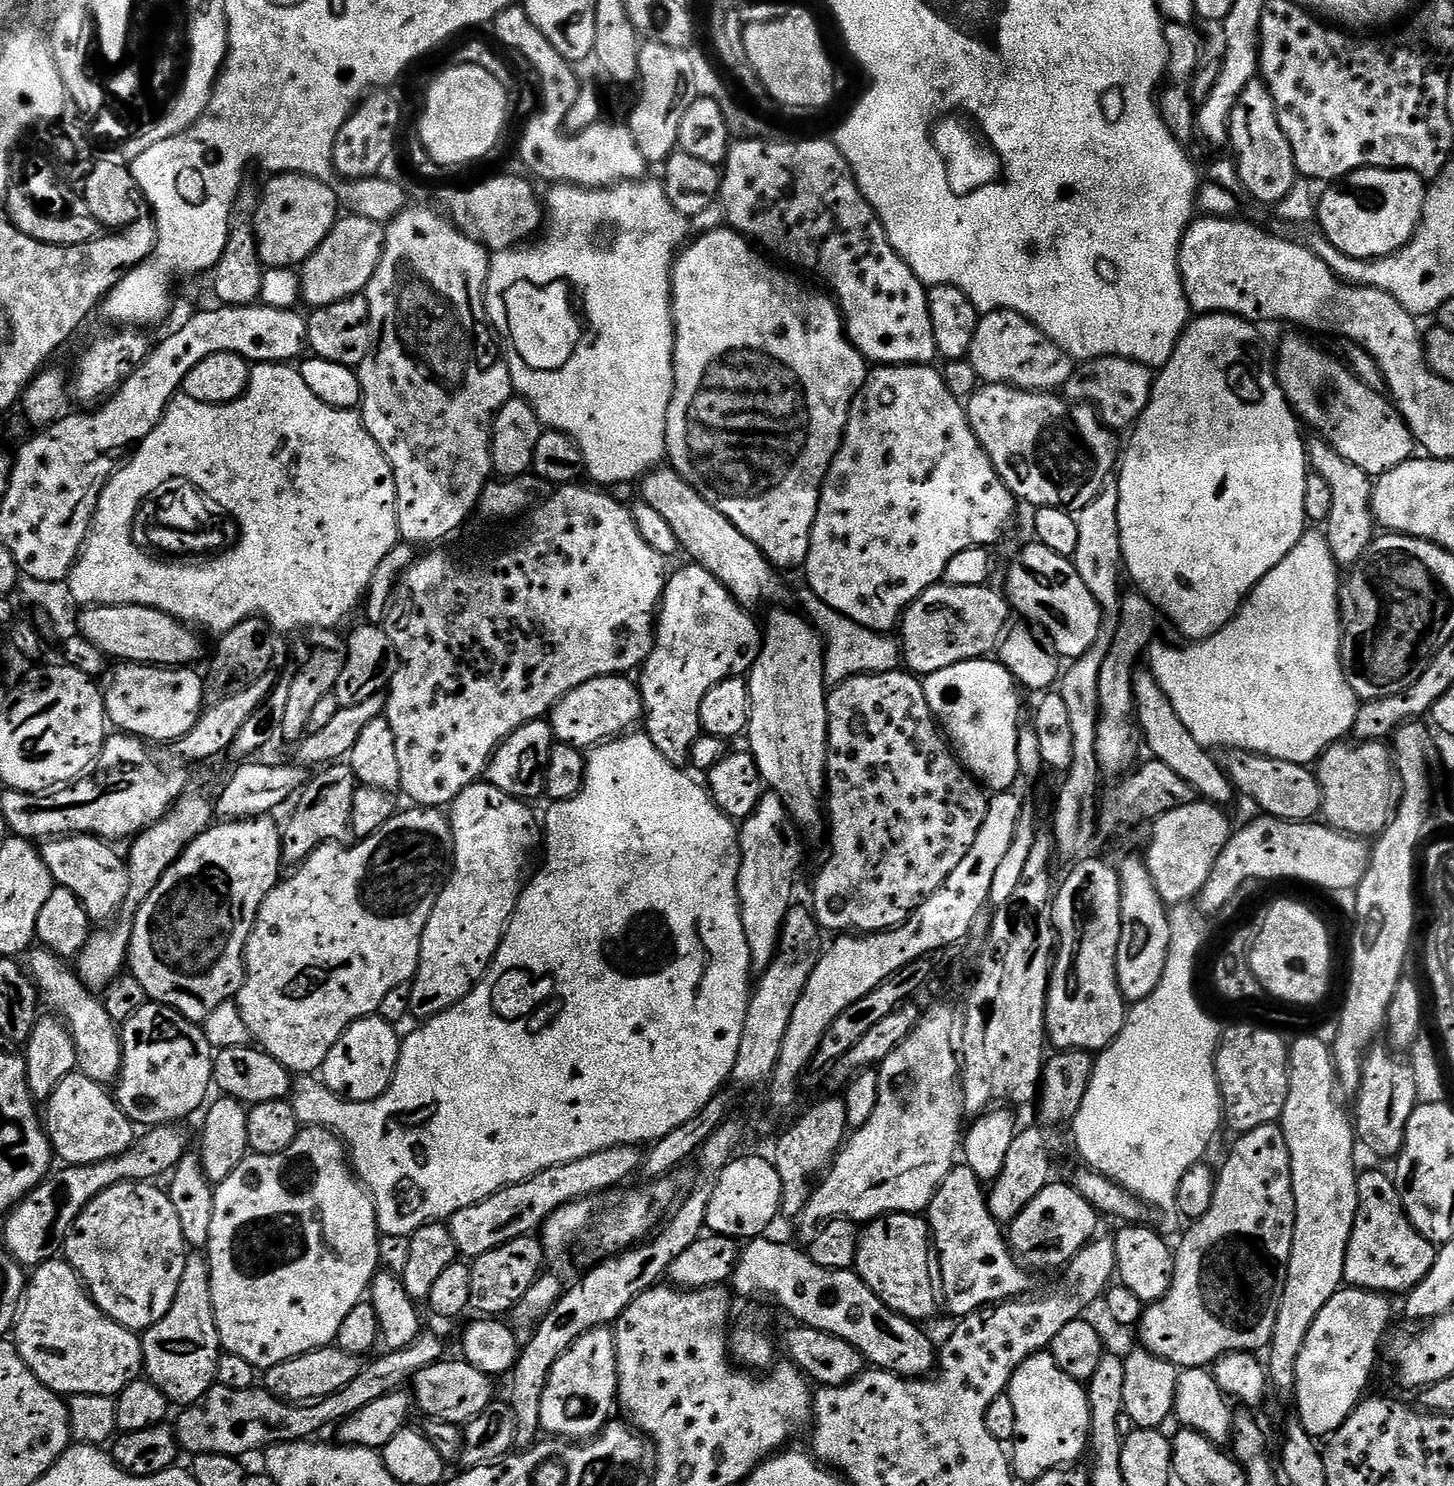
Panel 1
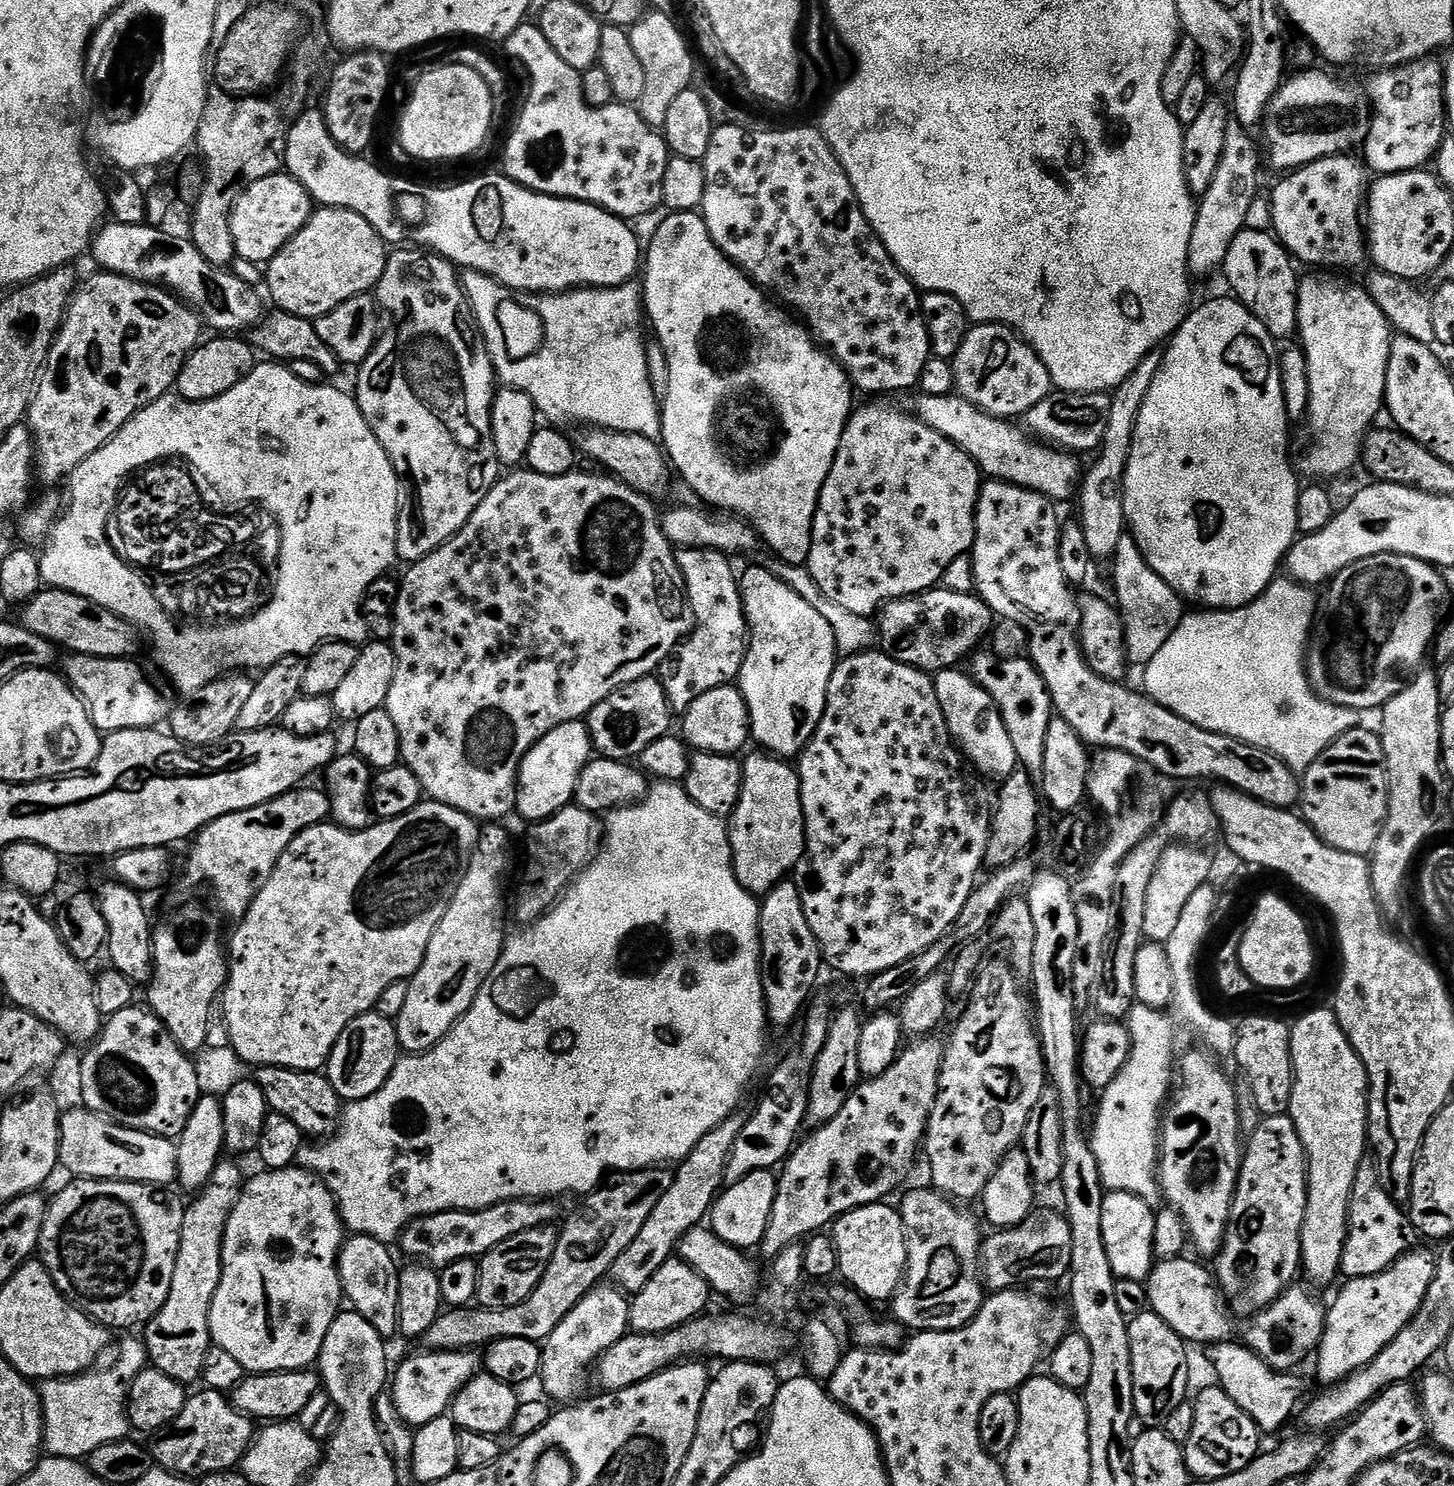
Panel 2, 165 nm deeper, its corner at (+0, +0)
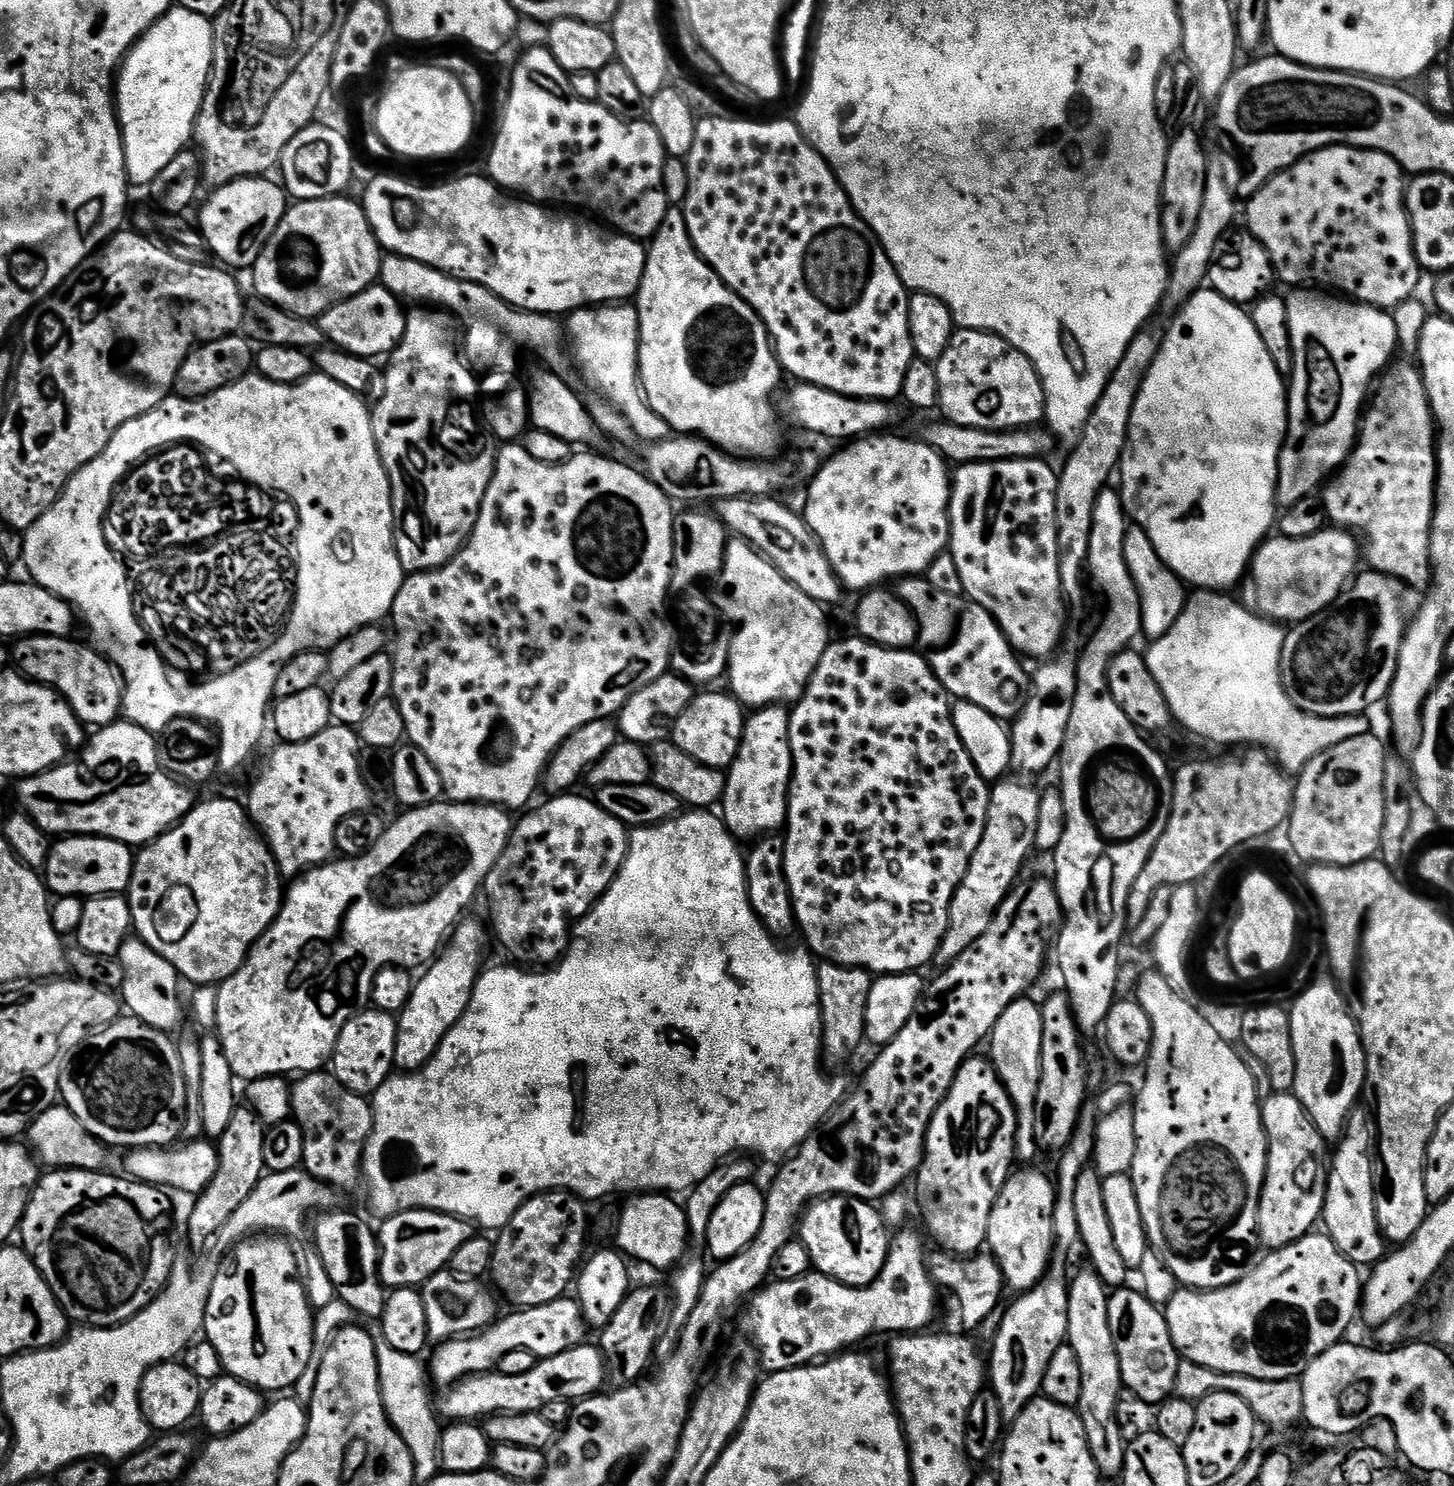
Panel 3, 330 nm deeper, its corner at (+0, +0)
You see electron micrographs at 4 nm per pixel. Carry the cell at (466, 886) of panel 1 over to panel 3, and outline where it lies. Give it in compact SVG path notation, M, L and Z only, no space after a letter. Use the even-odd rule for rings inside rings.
M467 920L456 925L442 951L427 965L428 973L416 980L416 988L412 992L410 1002L398 1014L394 1065L401 1073L417 1072L428 1065L432 1055L440 1049L442 1038L446 1038L446 1034L456 1025L458 1018L462 1018L466 1006L472 1000L472 991L482 971L480 963L484 960L484 928L476 920Z

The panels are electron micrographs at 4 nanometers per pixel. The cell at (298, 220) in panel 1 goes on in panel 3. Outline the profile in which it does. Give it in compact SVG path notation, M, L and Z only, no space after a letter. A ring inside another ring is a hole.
M272 178L235 180L215 189L212 197L204 205L199 205L198 229L204 236L204 243L213 257L229 269L251 269L290 207L285 189L277 181L276 185L268 179Z

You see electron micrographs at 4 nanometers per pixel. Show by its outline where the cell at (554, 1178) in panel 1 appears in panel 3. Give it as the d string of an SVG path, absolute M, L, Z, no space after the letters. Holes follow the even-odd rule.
M415 1208L389 1216L378 1228L380 1242L380 1280L385 1289L419 1289L430 1277L445 1271L451 1265L454 1253L474 1234L469 1221L451 1216L445 1212L431 1212L425 1208Z

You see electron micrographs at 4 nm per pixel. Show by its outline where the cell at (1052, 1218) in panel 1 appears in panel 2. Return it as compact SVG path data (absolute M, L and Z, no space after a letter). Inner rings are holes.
M1033 1207L1032 1213L1012 1228L993 1231L980 1249L982 1280L992 1292L1024 1286L1027 1280L1060 1280L1069 1275L1070 1226L1063 1211Z

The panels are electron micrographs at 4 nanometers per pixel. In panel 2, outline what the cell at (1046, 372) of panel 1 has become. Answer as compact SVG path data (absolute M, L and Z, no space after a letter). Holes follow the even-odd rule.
M976 324L969 327L962 346L951 357L951 362L956 392L991 416L1023 417L1054 391L1046 362L1042 362L1042 358L1016 329L1006 324Z

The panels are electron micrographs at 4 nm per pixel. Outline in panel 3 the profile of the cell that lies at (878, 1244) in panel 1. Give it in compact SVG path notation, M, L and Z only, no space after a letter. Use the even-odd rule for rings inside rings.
M830 1196L805 1211L798 1239L810 1250L815 1271L851 1288L869 1288L882 1274L890 1247L889 1225L875 1203L854 1196Z

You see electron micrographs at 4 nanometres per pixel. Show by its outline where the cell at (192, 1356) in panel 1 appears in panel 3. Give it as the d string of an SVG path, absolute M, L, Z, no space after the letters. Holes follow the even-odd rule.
M238 1106L234 1118L226 1126L226 1134L218 1137L218 1170L206 1190L195 1197L192 1213L188 1216L188 1240L196 1248L204 1248L211 1240L215 1241L220 1231L230 1222L234 1210L250 1198L254 1186L265 1176L266 1169L266 1126L258 1118L253 1108Z

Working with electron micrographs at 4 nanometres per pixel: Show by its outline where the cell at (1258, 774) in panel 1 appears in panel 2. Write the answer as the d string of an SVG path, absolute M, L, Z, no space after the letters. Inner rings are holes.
M1002 480L985 483L976 503L976 537L970 553L973 576L976 579L975 595L999 619L1001 616L1001 621L1016 623L1022 629L1023 635L1028 635L1027 655L1046 682L1055 715L1068 722L1084 744L1096 750L1115 750L1130 754L1149 764L1155 772L1169 781L1212 779L1216 780L1212 782L1237 788L1263 804L1295 809L1300 802L1301 781L1297 773L1286 766L1286 762L1233 736L1202 730L1202 726L1186 722L1186 718L1150 699L1143 691L1135 692L1132 688L1123 688L1123 683L1107 680L1090 670L1084 660L1078 635L1080 604L1072 597L1073 589L1062 574L1062 562L1058 562L1058 538L1062 520L1061 517L1056 517L1056 508L1057 505L1041 492L1019 488L1017 484L1006 484Z

